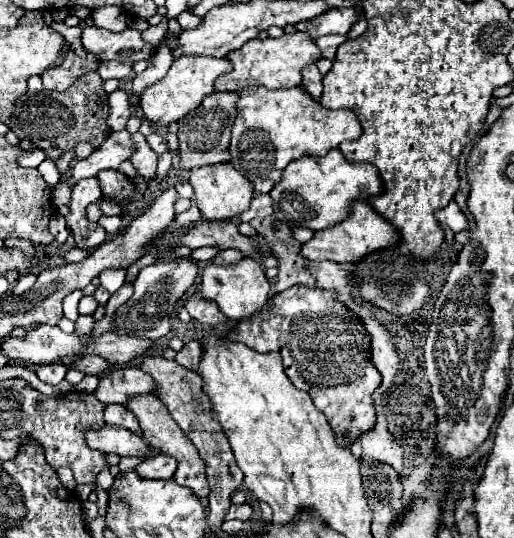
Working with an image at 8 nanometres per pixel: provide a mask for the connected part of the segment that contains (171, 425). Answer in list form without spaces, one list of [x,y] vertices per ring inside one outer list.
[[[132,398],[132,402],[128,402],[126,406],[128,410],[132,410],[136,414],[136,418],[140,420],[140,426],[144,430],[144,442],[158,446],[162,450],[162,454],[170,454],[178,460],[178,470],[174,474],[174,480],[180,486],[188,486],[194,490],[194,494],[198,498],[206,498],[208,496],[208,482],[206,482],[206,466],[202,462],[202,458],[198,456],[196,446],[190,442],[190,438],[184,436],[184,432],[180,430],[180,426],[174,422],[174,418],[168,414],[166,406],[158,400],[158,398]]]

